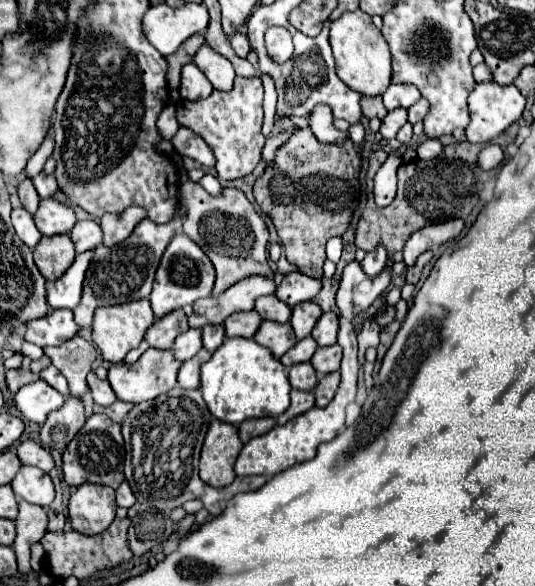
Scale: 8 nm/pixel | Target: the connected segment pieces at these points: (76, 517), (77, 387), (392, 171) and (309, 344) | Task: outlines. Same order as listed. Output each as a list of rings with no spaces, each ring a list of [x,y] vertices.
[[[102,484],[78,486],[68,502],[72,528],[82,534],[104,532],[116,516],[114,490]]]
[[[78,334],[74,336],[74,340],[66,340],[66,344],[44,348],[44,354],[68,380],[70,394],[82,396],[88,388],[86,374],[92,370],[92,364],[98,356],[96,348]]]
[[[394,152],[388,154],[386,162],[374,176],[374,202],[376,206],[388,206],[396,196],[396,170],[402,164],[402,158]]]
[[[306,336],[306,338],[298,340],[296,346],[290,348],[290,350],[280,358],[280,362],[282,362],[286,368],[290,368],[290,366],[294,366],[294,364],[300,364],[300,362],[308,362],[308,360],[314,356],[316,348],[318,348],[318,344],[314,342],[314,338],[312,338],[312,336]]]

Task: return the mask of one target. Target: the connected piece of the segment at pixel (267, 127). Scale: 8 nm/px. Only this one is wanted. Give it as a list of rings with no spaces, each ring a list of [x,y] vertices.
[[[260,76],[264,82],[264,136],[272,132],[272,122],[274,122],[274,112],[276,112],[276,90],[274,82],[270,76]]]

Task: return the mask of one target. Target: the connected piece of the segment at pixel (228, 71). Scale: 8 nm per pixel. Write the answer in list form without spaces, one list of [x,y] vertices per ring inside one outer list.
[[[202,46],[196,56],[194,56],[194,64],[206,74],[206,78],[212,82],[212,86],[216,90],[222,90],[222,92],[228,92],[230,86],[234,84],[234,68],[232,64],[216,54],[210,46]]]

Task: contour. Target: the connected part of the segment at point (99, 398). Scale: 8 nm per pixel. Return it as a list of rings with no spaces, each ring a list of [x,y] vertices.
[[[94,372],[88,374],[88,386],[90,386],[90,392],[92,392],[92,398],[94,398],[94,404],[100,404],[100,406],[110,406],[114,404],[116,396],[114,396],[114,390],[110,388],[108,380],[100,380]]]

